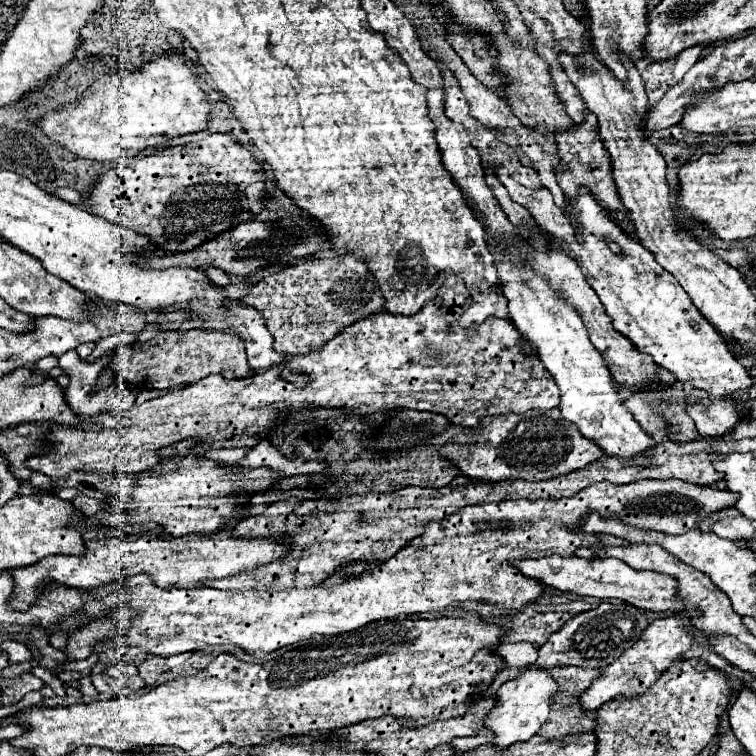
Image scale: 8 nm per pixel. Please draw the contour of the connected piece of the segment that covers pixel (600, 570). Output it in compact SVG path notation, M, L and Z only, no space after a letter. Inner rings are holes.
M550 555L542 559L522 559L520 563L516 563L516 567L524 575L538 579L544 585L556 587L560 591L572 591L582 597L592 595L598 599L620 599L644 611L658 613L684 609L684 605L680 605L680 599L676 599L676 583L672 583L672 579L668 579L666 575L656 575L654 571L636 571L626 563L620 563L620 559L562 559L560 555Z

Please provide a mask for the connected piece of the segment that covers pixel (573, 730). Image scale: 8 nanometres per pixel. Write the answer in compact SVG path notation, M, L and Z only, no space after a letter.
M556 667L552 669L552 677L556 679L556 683L560 683L560 691L556 693L556 699L552 703L552 711L548 717L548 723L544 723L544 727L540 727L538 735L546 737L546 739L554 739L554 737L566 737L566 735L576 735L582 731L594 731L596 729L596 719L592 711L584 711L580 705L580 695L590 687L590 683L600 675L602 671L590 671L590 669L580 669L580 667Z

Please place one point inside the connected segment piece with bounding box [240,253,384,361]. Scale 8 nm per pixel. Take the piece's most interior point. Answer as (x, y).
(305, 304)

